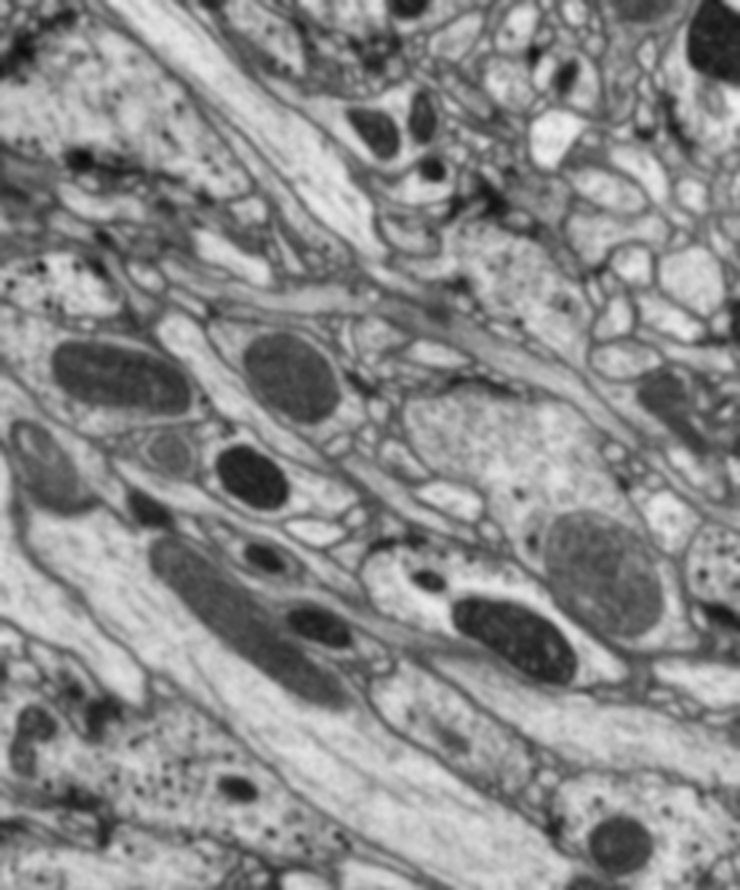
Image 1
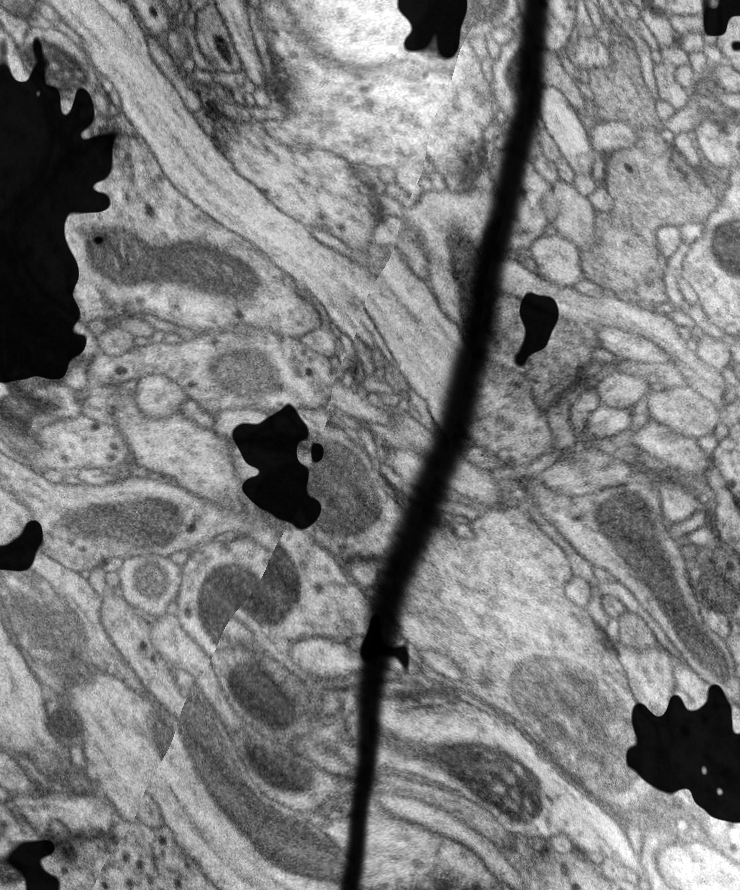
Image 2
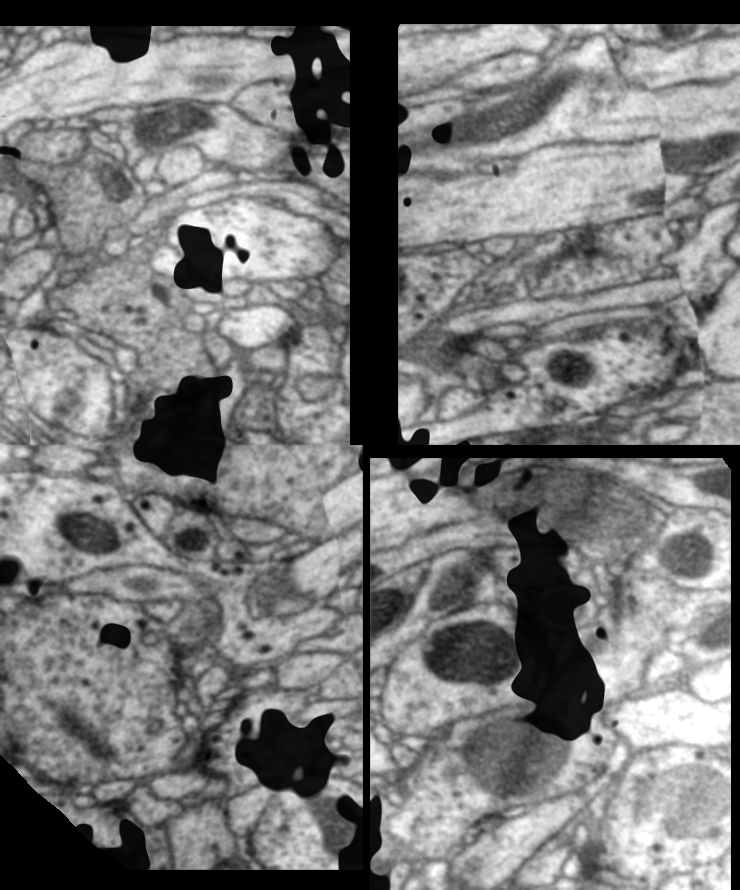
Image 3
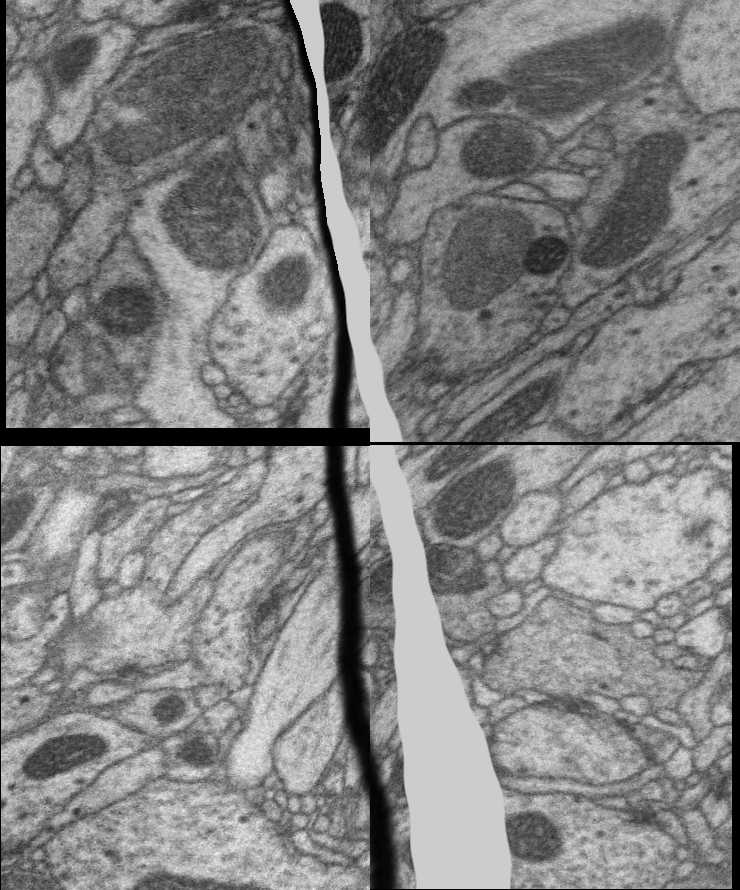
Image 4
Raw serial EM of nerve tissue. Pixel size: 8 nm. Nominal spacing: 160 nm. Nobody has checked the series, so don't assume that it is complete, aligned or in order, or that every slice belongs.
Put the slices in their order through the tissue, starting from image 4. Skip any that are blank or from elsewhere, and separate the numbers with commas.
4, 3, 2, 1

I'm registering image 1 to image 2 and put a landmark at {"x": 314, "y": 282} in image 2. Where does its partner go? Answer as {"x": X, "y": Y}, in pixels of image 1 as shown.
{"x": 257, "y": 140}

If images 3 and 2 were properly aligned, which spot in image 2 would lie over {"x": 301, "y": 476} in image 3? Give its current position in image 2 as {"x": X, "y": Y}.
{"x": 506, "y": 592}

